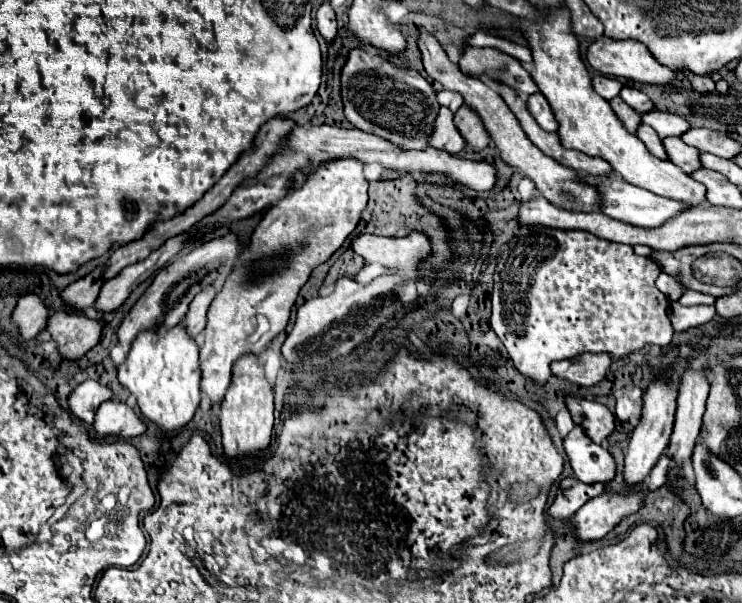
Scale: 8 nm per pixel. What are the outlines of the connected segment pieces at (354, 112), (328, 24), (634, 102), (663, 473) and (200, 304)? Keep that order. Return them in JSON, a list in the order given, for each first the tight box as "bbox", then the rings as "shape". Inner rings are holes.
[{"bbox":[342,49,440,151],"shape":[[[352,49],[342,69],[342,101],[346,119],[356,129],[378,135],[402,151],[428,147],[440,109],[434,87],[418,71],[398,67],[382,55],[362,49]]]},{"bbox":[316,1,336,45],"shape":[[[328,1],[316,13],[316,27],[318,27],[320,35],[324,37],[324,41],[330,45],[336,37],[336,17],[334,17],[334,9]]]},{"bbox":[620,87,654,113],"shape":[[[624,87],[624,89],[620,91],[620,97],[622,97],[632,109],[636,109],[638,113],[654,111],[654,101],[648,99],[642,91],[638,91],[638,89],[634,89],[634,87]]]},{"bbox":[646,453,672,491],"shape":[[[664,453],[664,455],[658,459],[658,463],[652,467],[652,471],[650,471],[648,479],[646,479],[646,485],[648,485],[648,489],[650,489],[650,491],[654,491],[654,489],[658,489],[660,485],[664,485],[664,483],[666,483],[670,463],[672,463],[672,457]]]},{"bbox":[184,285,216,337],"shape":[[[210,285],[210,287],[202,289],[194,297],[194,301],[190,303],[190,309],[188,309],[186,317],[184,317],[184,323],[186,323],[186,327],[188,327],[192,337],[196,337],[206,327],[206,311],[208,311],[214,295],[216,295],[216,287]]]}]

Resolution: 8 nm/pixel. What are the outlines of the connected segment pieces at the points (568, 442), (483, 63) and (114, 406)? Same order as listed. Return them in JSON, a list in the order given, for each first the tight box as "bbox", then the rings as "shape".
[{"bbox":[564,427,616,485],"shape":[[[574,427],[566,439],[564,439],[564,449],[570,459],[570,465],[574,469],[574,475],[592,485],[592,483],[604,483],[614,479],[616,475],[616,461],[610,455],[608,449],[600,449],[588,435],[580,429]]]},{"bbox":[458,47,538,95],"shape":[[[466,47],[464,55],[458,63],[464,73],[474,77],[488,77],[498,83],[506,83],[526,95],[538,93],[536,83],[532,81],[530,73],[522,67],[522,63],[498,49],[478,49],[478,47]]]},{"bbox":[94,401,146,437],"shape":[[[106,401],[100,405],[94,421],[94,429],[98,437],[114,435],[114,437],[136,437],[146,431],[146,423],[134,413],[132,407],[120,401]]]}]

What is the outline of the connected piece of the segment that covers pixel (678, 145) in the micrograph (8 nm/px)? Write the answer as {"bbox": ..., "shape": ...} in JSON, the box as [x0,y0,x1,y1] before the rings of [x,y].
{"bbox":[664,137,702,173],"shape":[[[668,137],[664,139],[664,147],[666,147],[666,153],[670,157],[670,161],[674,165],[678,165],[684,173],[694,173],[696,169],[702,167],[700,163],[700,151],[696,147],[690,147],[686,145],[680,137]]]}

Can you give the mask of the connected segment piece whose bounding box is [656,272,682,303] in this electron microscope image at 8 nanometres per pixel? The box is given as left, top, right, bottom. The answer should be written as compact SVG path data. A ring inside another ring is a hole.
M661 272L656 281L656 287L674 303L682 297L682 289L680 289L680 283L674 279L674 277L668 277L666 273Z

